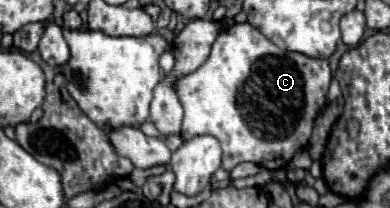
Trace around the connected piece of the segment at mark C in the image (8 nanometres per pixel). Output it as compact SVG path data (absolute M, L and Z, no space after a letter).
M233 24L221 30L211 46L209 58L191 74L179 80L179 102L185 110L183 116L183 140L191 140L201 134L215 136L223 148L221 168L231 172L241 162L255 162L267 170L285 168L293 154L309 144L315 116L325 106L327 90L331 82L331 70L327 58L309 58L299 52L285 52L271 44L251 24Z

